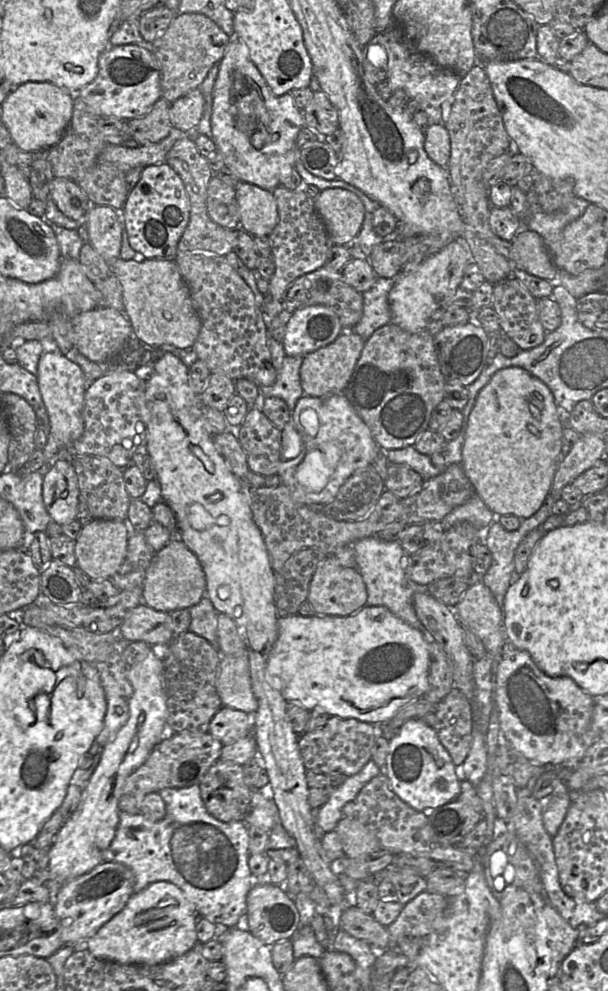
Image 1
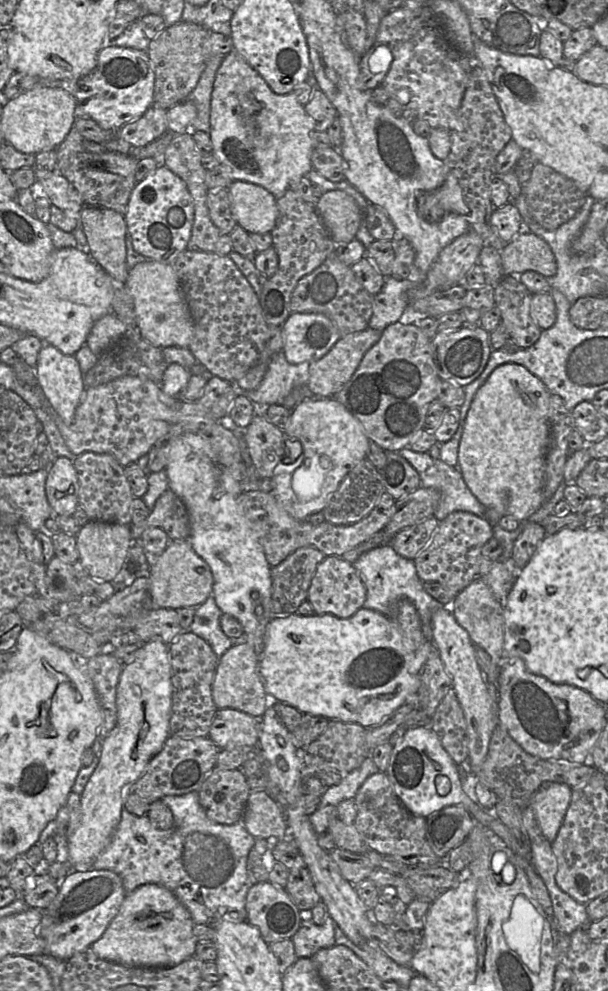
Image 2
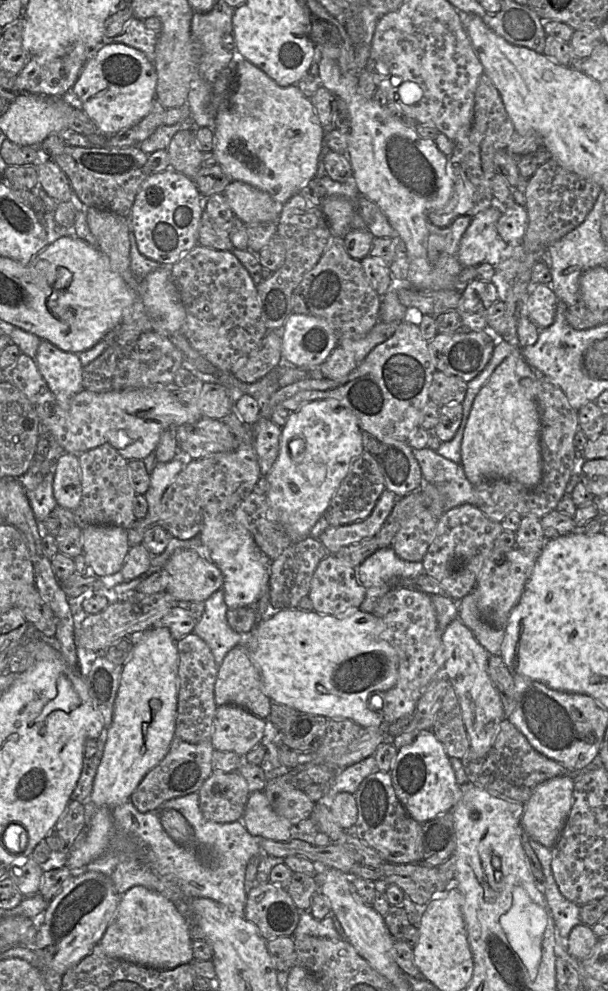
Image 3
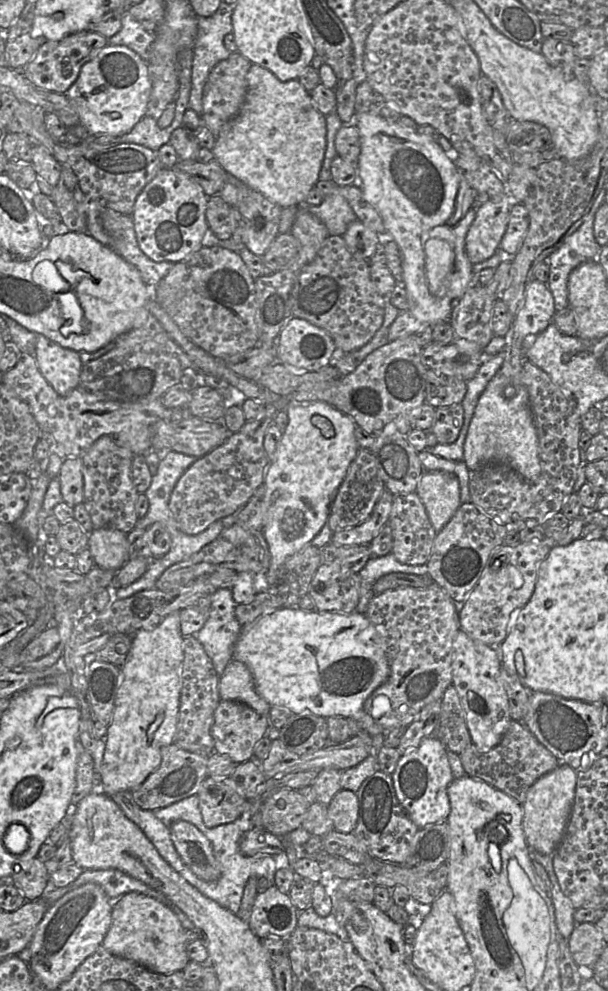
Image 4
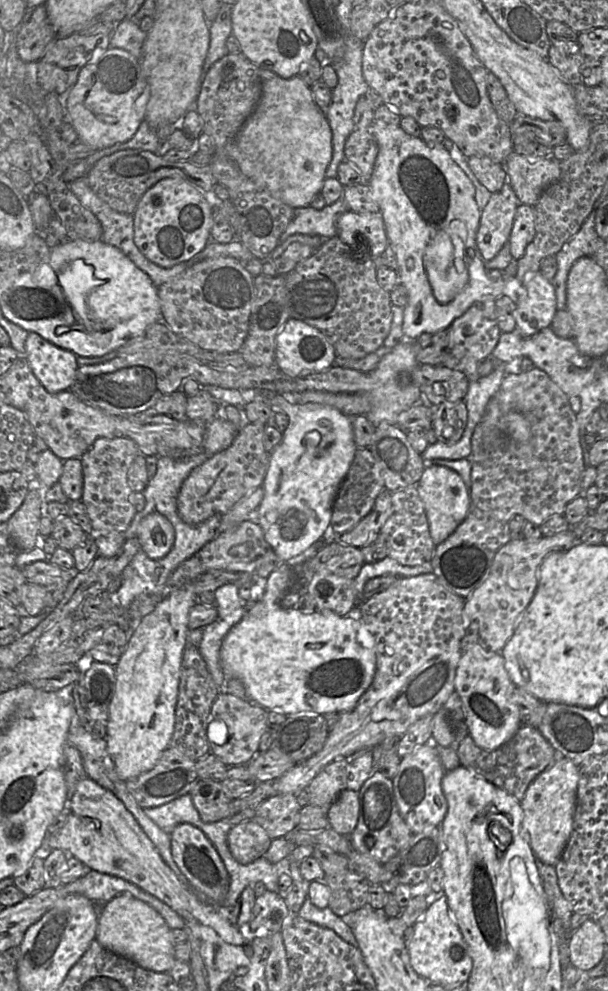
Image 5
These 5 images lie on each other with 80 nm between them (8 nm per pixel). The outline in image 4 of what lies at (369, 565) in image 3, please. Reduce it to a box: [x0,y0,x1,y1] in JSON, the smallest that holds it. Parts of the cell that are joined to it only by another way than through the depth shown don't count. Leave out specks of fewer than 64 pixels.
[356,553,428,613]

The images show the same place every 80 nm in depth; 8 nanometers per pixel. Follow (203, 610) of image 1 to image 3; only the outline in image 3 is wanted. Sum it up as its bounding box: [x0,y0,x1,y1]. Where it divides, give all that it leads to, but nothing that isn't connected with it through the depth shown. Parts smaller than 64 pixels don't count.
[193,590,247,667]

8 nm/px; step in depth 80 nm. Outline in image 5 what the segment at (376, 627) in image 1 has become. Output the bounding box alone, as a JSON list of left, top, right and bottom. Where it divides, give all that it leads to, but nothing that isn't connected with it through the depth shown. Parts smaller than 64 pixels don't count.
[220,563,377,715]

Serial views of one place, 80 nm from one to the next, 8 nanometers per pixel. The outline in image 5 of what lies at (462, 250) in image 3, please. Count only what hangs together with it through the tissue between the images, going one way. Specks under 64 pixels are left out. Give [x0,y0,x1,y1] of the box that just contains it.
[476,183,520,261]

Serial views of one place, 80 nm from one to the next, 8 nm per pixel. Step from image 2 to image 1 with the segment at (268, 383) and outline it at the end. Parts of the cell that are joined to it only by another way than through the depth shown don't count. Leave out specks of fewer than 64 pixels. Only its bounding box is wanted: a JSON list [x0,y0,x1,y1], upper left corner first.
[260,334,304,413]

